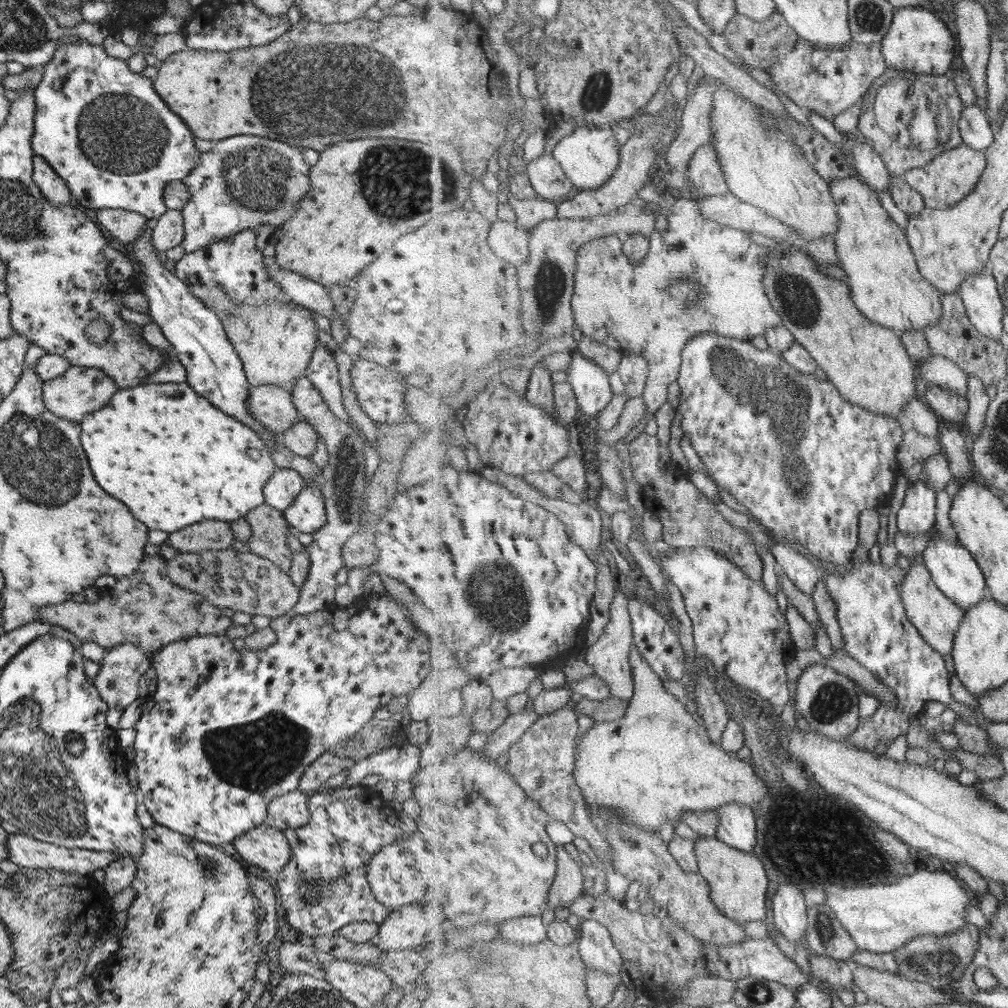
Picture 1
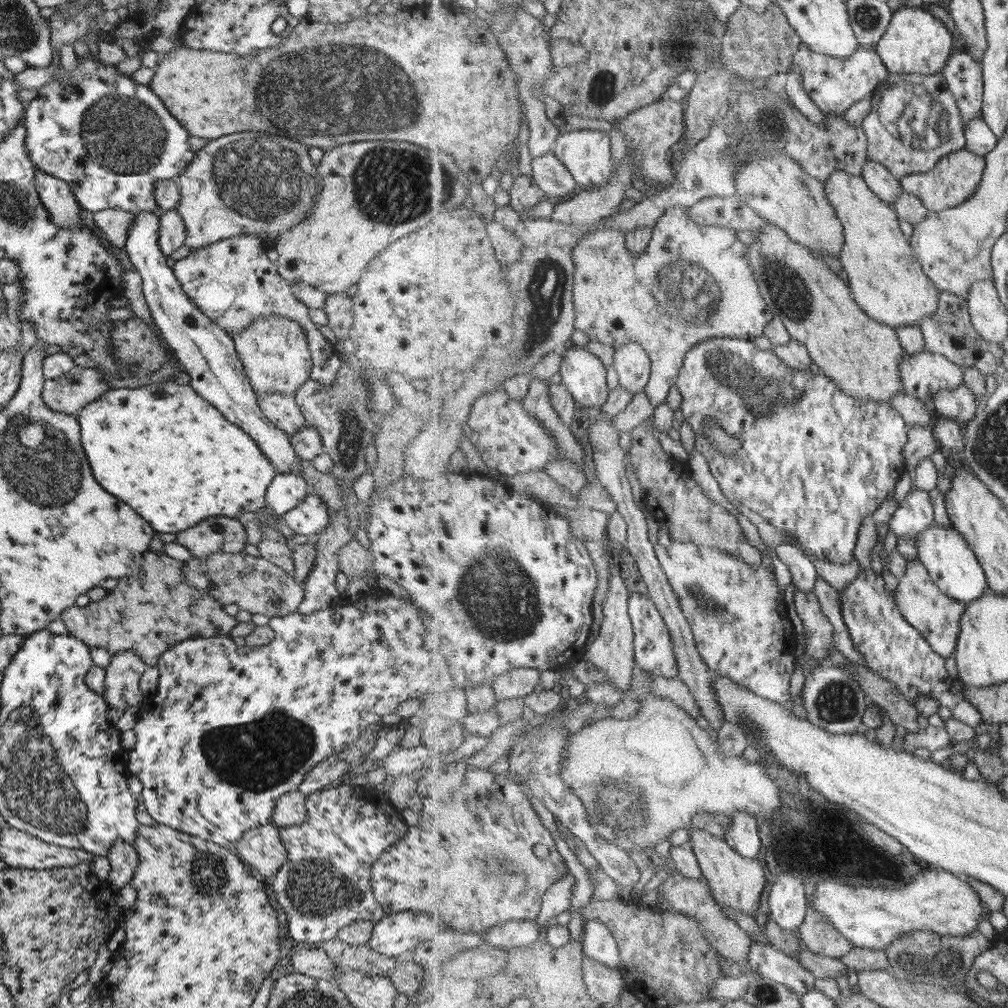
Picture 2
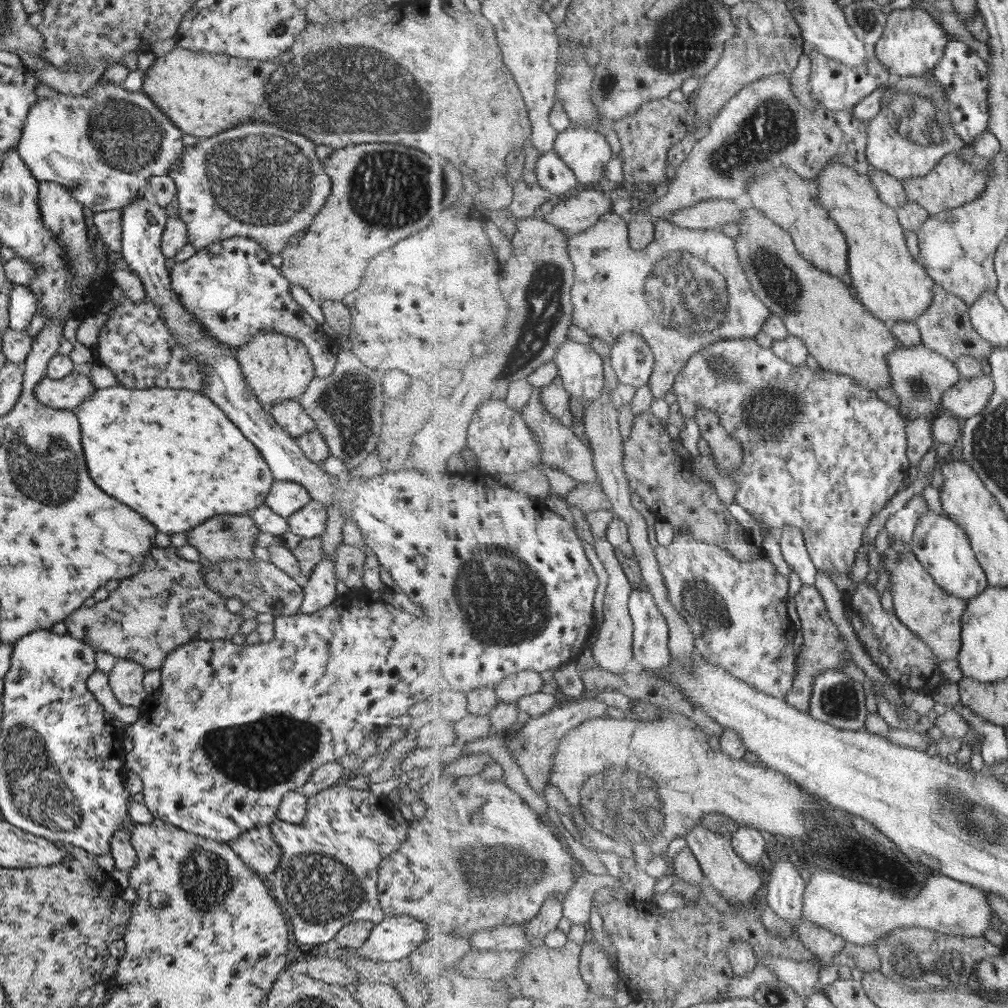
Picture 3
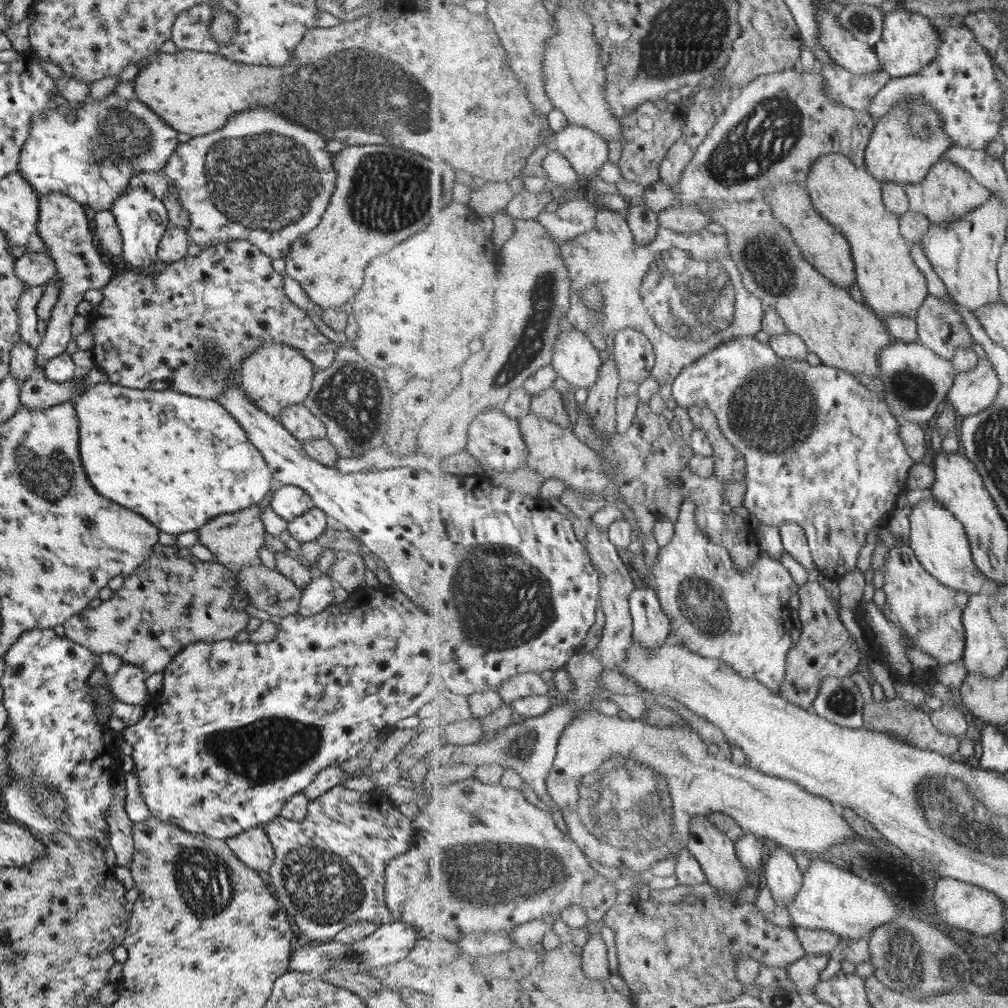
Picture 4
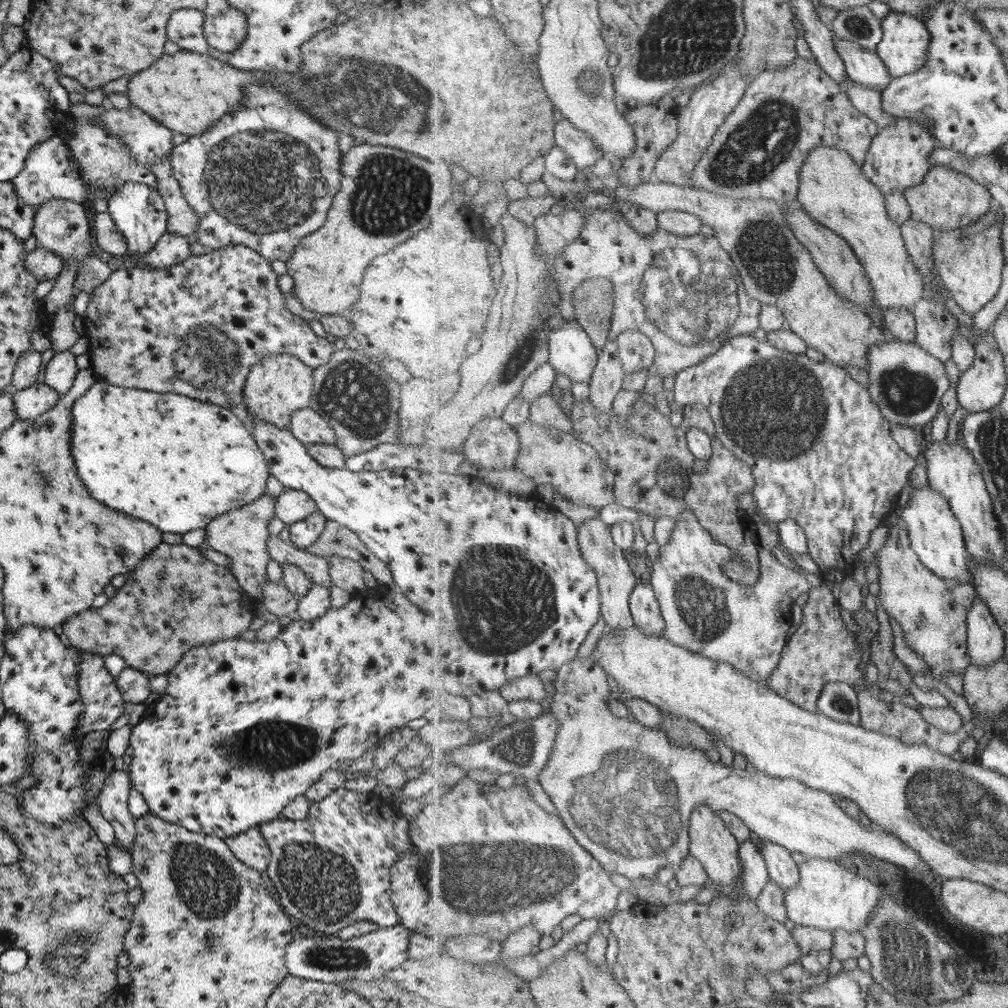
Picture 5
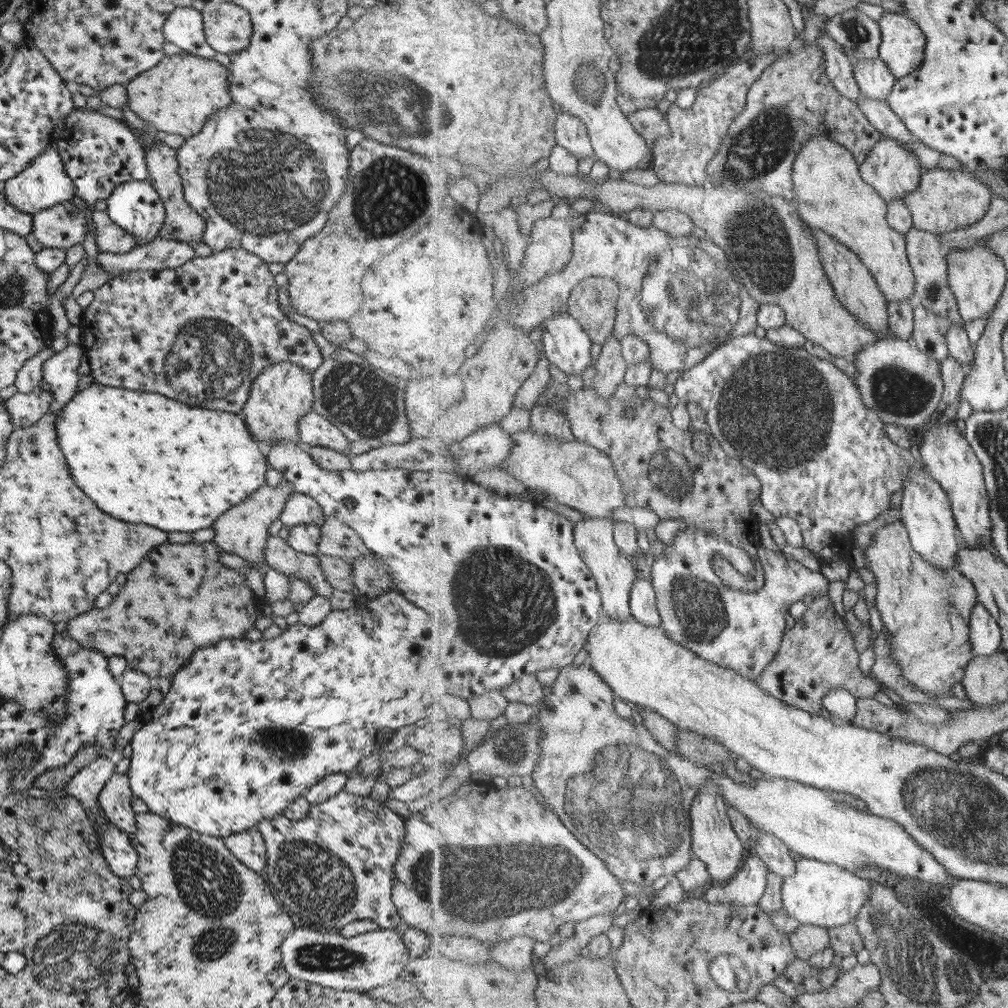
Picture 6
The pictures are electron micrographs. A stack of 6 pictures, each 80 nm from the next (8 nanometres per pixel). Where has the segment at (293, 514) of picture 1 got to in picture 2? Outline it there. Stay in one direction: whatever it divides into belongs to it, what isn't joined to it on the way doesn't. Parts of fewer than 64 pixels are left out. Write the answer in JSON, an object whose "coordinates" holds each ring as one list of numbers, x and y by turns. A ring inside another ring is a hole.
{"coordinates":[[308,491,295,508,281,516,284,523,294,534,318,535,329,523,325,504,312,491]]}

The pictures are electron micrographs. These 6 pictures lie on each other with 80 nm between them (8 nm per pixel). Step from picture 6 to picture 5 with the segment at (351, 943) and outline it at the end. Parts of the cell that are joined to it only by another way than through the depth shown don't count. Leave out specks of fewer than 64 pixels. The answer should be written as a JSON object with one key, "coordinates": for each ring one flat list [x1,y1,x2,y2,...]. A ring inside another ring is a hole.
{"coordinates":[[401,924,378,927,373,932,349,940,341,940,334,935,320,936,296,931,284,948,285,969,290,976,333,984,351,979,383,979,385,972,394,969,406,959,409,933]]}

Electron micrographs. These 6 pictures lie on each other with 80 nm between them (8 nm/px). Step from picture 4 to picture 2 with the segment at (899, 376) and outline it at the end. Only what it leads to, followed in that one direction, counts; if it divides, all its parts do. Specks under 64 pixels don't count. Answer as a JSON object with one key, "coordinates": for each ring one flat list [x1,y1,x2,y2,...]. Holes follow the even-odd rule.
{"coordinates":[[925,351,905,355,900,373,907,395,930,405,934,394,943,389,964,388,964,369,950,358]]}

